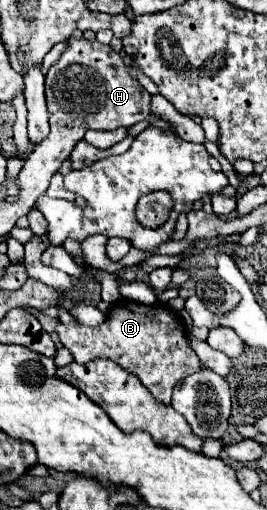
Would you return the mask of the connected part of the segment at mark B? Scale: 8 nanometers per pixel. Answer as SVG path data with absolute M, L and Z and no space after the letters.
M128 299L112 303L106 323L100 327L68 327L62 323L56 327L62 345L74 355L76 363L106 357L118 363L122 369L128 369L128 373L136 375L140 383L164 405L170 405L174 385L200 369L200 359L190 349L184 329L186 327L182 325L180 317L168 305L156 303L148 307Z

